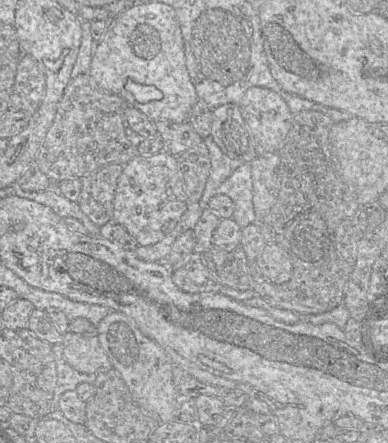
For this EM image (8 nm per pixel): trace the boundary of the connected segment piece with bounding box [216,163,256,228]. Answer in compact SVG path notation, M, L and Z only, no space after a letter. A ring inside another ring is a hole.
M249 163L239 166L217 189L216 194L226 195L234 203L232 219L245 228L255 223L253 182Z

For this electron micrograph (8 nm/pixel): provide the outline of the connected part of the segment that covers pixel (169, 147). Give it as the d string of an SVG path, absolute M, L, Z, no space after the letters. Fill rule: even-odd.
M163 120L154 122L158 136L164 141L164 150L172 156L177 156L202 141L202 137L187 122L175 123Z

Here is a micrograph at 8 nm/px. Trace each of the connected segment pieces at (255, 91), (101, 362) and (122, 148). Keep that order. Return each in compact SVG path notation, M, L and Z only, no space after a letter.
M251 87L237 106L249 127L259 156L278 152L292 124L293 113L276 92L263 87Z
M67 332L62 345L67 362L81 373L96 374L112 369L96 335Z
M83 73L71 78L58 104L53 123L40 146L34 161L26 168L17 180L24 191L40 192L52 189L51 181L79 179L89 176L110 164L126 165L139 155L137 147L132 144L127 135L124 122L124 110L129 106L127 101L118 95L102 89L89 73Z

